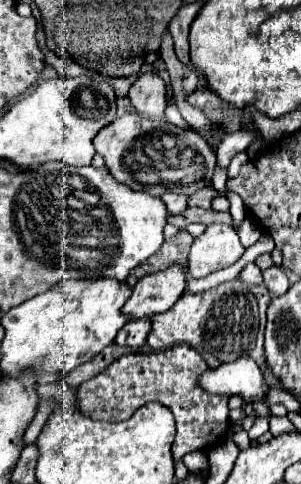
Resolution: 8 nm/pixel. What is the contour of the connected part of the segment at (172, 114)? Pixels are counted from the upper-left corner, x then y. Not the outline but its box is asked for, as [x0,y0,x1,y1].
[166,104,188,128]

